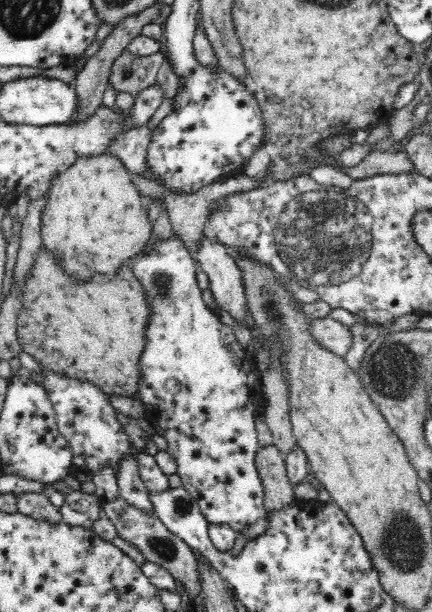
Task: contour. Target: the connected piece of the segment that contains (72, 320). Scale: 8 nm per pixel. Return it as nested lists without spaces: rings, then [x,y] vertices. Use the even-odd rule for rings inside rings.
[[[40,254],[40,256],[36,258],[35,266],[32,268],[28,280],[26,280],[24,298],[22,298],[22,301],[24,301],[24,308],[22,308],[22,312],[18,314],[17,326],[19,329],[20,345],[24,352],[30,354],[35,360],[42,361],[42,364],[47,365],[48,368],[56,372],[99,384],[100,387],[104,389],[104,392],[107,392],[109,395],[118,394],[128,397],[138,397],[139,385],[143,383],[143,369],[140,368],[140,358],[142,358],[144,344],[146,344],[152,307],[151,304],[148,303],[148,295],[146,289],[144,289],[144,285],[140,283],[139,277],[137,277],[128,266],[120,268],[120,272],[116,272],[116,276],[112,276],[112,278],[110,278],[110,276],[94,276],[94,278],[92,278],[88,284],[84,284],[84,286],[72,286],[72,284],[66,282],[66,278],[62,276],[60,268],[56,268],[56,266],[52,264],[52,258]]]

